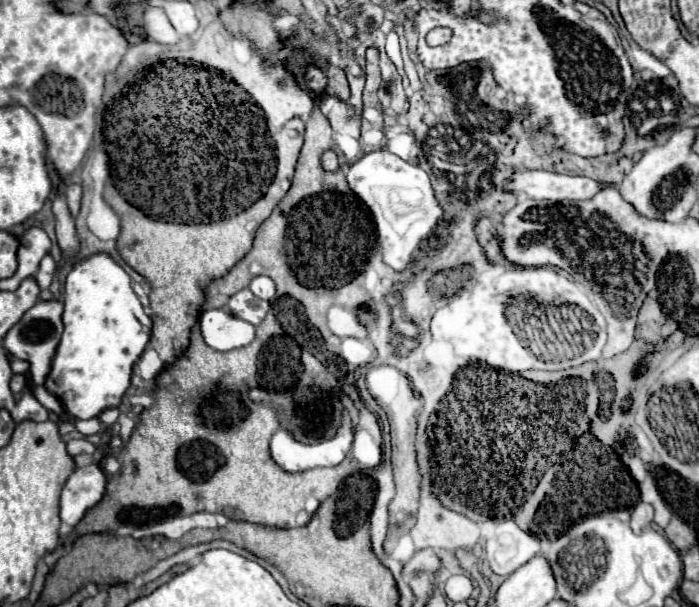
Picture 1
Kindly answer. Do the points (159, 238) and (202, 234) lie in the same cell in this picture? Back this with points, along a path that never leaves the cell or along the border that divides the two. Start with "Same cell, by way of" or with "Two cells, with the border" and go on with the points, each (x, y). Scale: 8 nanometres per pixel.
Same cell, by way of (181, 236)

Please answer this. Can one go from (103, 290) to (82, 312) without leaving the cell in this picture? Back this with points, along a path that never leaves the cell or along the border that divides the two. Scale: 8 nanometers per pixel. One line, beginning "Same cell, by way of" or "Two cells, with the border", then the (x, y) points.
Same cell, by way of (92, 301)

